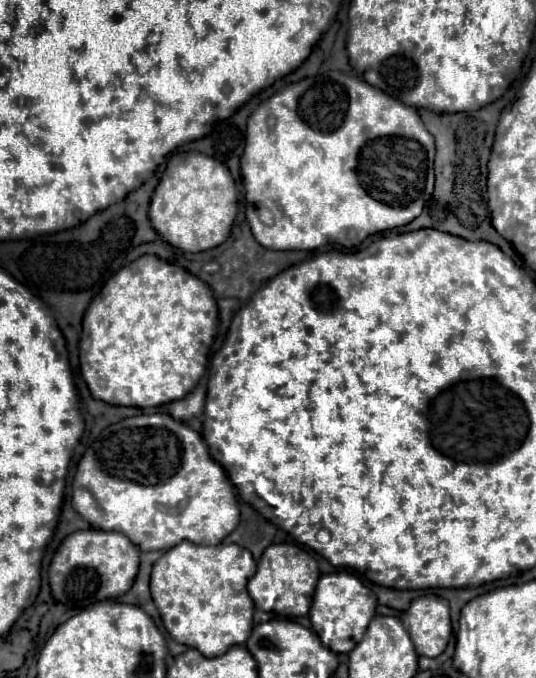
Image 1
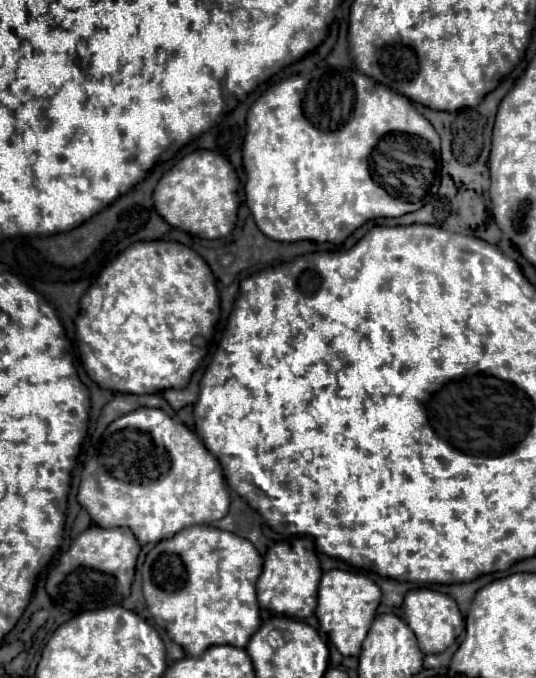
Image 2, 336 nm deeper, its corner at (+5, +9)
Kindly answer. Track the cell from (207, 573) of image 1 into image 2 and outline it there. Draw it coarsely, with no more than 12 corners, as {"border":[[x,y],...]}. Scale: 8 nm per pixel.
{"border":[[190,526],[142,566],[156,626],[186,654],[244,648],[262,558]]}

